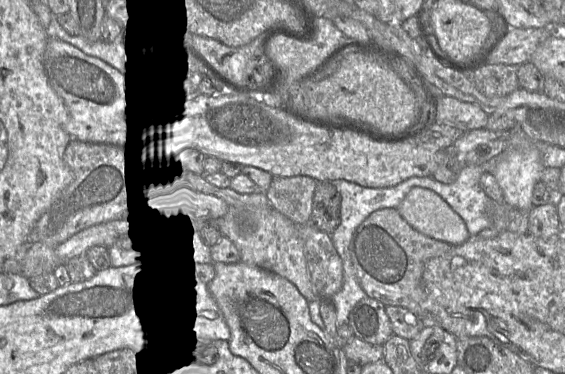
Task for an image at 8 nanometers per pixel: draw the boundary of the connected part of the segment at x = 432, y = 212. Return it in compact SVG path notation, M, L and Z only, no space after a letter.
M413 187L397 207L415 230L451 246L463 244L470 233L463 219L434 191Z

